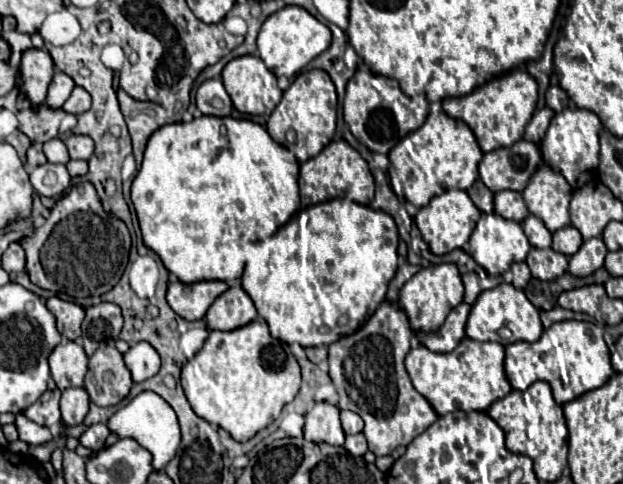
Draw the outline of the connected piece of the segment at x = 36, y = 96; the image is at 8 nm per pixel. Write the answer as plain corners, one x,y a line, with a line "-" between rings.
28,49
22,55
20,79
30,101
30,107
36,111
46,103
46,91
54,75
54,61
46,49

